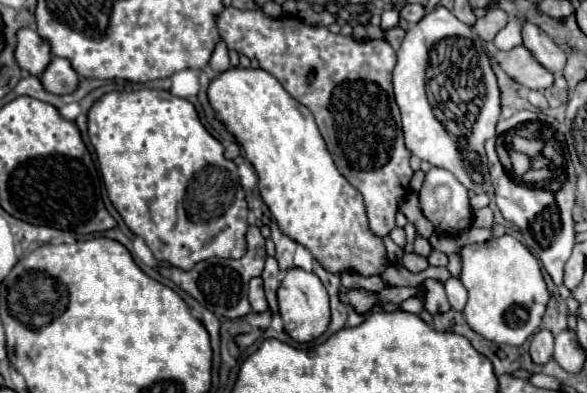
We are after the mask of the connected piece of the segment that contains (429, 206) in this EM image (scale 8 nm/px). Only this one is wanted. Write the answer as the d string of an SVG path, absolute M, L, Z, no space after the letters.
M431 167L419 191L419 207L441 233L459 235L471 227L473 209L467 189L447 169Z

